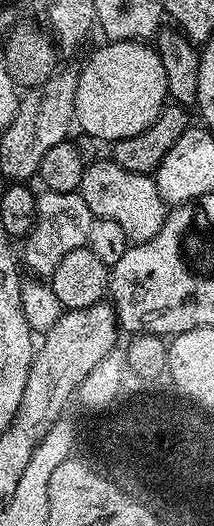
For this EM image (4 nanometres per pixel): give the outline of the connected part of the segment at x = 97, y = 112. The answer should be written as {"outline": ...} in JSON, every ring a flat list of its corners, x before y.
{"outline":[[113,39,103,44,88,59,88,64,79,68,77,77,75,122,79,130,93,137,104,138,109,145,120,139,134,137,134,133,142,133,162,113,169,102,166,85,166,69,162,69,162,57,155,46,135,39]]}

